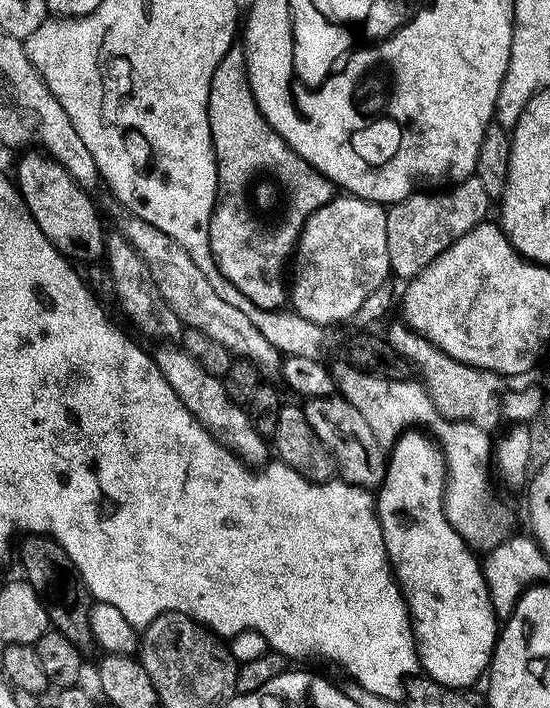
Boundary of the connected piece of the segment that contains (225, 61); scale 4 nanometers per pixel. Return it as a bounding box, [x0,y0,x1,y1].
[208,51,334,245]

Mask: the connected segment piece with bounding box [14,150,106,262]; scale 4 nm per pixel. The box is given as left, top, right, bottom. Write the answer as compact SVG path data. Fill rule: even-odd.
M32 150L20 160L16 168L15 183L18 185L24 204L30 210L34 222L46 234L46 238L60 253L73 262L79 260L100 260L106 256L106 227L100 221L100 212L96 209L93 197L66 170L57 160L47 154Z

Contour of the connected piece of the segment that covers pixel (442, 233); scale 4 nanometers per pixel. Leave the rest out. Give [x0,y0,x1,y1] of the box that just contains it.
[386,178,492,282]

